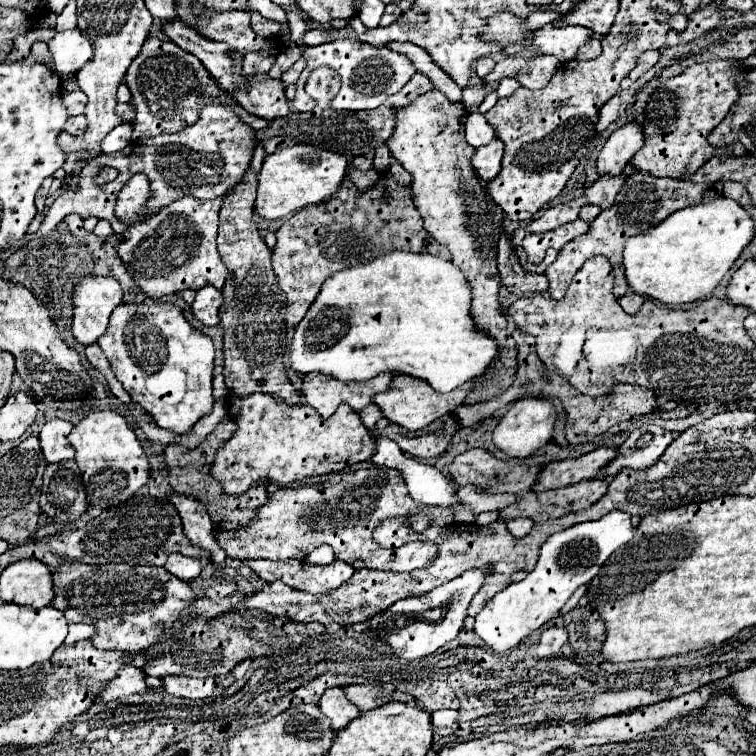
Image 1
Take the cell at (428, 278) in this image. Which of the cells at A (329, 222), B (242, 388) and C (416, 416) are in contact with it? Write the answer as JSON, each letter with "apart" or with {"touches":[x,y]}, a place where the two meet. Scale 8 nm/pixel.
{"A":{"touches":[364,262]},"B":{"touches":[288,351]},"C":{"touches":[432,386]}}

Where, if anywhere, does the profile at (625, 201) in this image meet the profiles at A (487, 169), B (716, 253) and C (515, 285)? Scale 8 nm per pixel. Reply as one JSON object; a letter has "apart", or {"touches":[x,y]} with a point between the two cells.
{"A":"apart","B":{"touches":[645,231]},"C":{"touches":[548,282]}}

